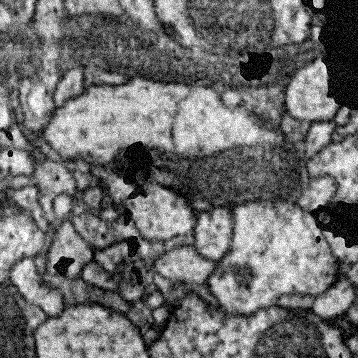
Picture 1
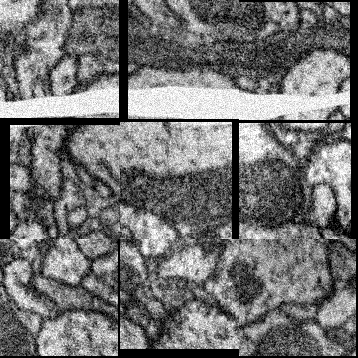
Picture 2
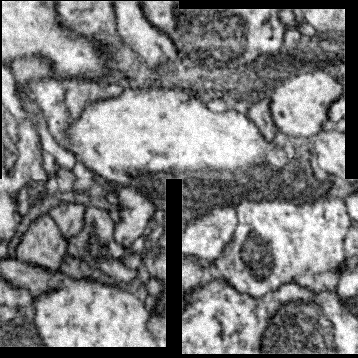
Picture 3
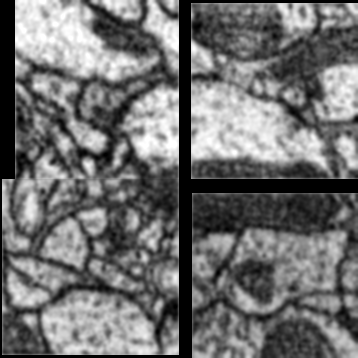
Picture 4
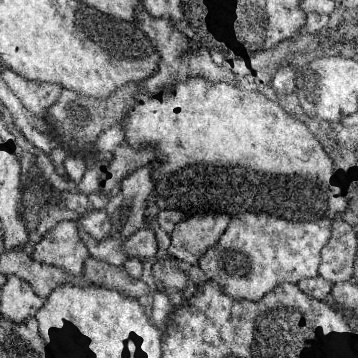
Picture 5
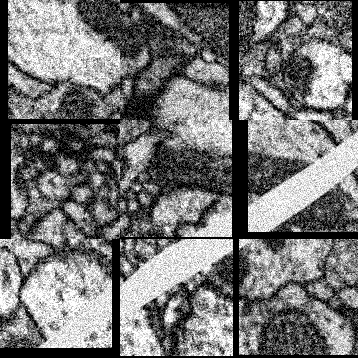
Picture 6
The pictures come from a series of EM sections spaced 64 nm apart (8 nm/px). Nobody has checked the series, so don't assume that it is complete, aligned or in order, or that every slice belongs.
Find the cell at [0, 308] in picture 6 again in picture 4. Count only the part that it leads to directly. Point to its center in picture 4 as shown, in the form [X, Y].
[22, 296]

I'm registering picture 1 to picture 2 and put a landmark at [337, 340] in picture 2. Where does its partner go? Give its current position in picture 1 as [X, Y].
[339, 326]

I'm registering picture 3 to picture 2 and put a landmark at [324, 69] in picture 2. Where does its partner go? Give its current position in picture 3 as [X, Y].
[309, 89]

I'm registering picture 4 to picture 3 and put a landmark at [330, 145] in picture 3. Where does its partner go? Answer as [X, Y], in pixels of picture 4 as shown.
[346, 146]

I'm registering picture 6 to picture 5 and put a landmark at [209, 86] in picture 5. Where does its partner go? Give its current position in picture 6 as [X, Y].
[193, 79]

